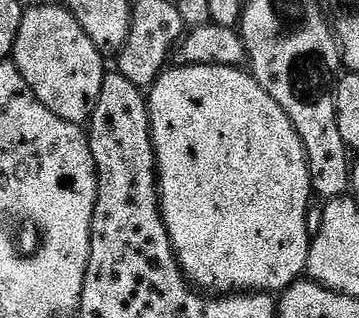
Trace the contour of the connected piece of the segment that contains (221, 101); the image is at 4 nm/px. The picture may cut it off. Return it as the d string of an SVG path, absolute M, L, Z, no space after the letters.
M183 64L173 68L165 69L160 79L154 83L147 91L148 115L150 116L150 128L152 129L152 147L156 149L156 173L160 184L160 215L164 217L166 224L166 232L172 241L172 247L176 253L178 264L182 268L185 278L195 289L201 292L215 292L217 295L223 296L233 292L283 292L297 281L308 269L308 248L310 245L310 226L308 230L308 201L314 198L312 193L312 185L310 184L310 172L308 171L308 157L304 151L302 140L298 136L298 132L294 128L294 124L290 120L290 116L274 99L265 92L263 88L256 83L256 79L251 73L245 72L243 69L234 66L186 66Z

